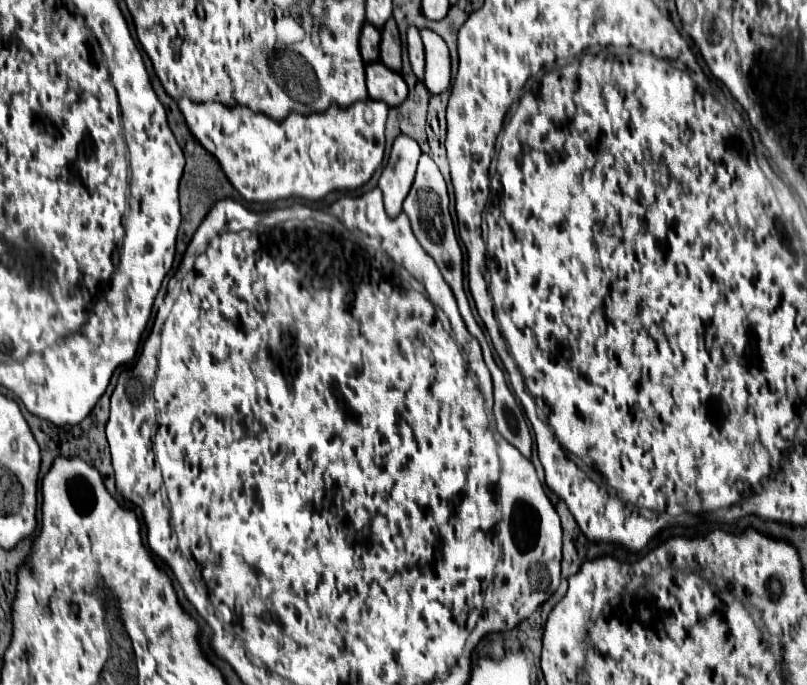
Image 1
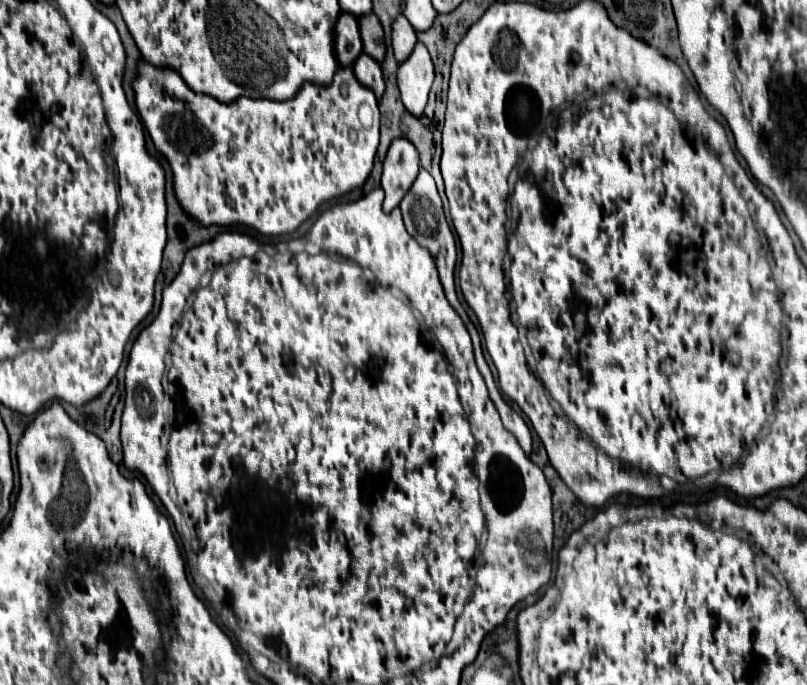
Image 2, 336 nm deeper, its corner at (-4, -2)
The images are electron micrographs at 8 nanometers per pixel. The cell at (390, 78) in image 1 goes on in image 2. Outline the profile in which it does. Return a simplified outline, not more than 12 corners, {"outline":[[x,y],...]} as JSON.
{"outline":[[362,53],[352,65],[356,79],[380,99],[384,77],[380,63]]}

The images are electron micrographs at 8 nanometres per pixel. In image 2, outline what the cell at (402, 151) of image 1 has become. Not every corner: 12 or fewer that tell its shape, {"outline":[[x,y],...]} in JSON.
{"outline":[[394,139],[384,159],[384,213],[400,205],[420,171],[416,147]]}

